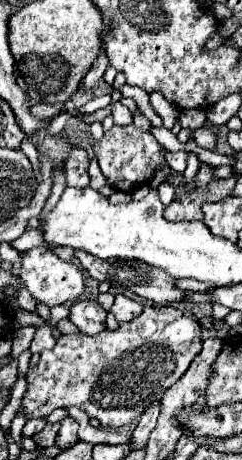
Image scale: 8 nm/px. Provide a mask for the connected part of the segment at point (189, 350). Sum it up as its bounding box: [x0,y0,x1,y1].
[21,307,201,431]

